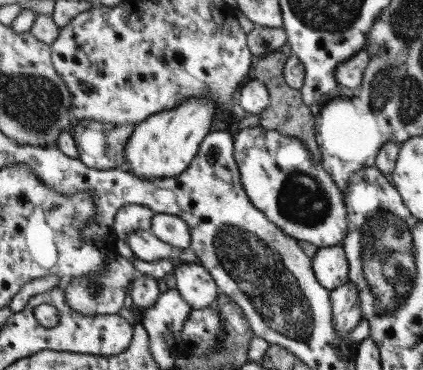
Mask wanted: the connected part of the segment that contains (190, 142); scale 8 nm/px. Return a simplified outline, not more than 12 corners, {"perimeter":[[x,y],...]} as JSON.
{"perimeter":[[192,97],[136,125],[124,168],[180,176],[213,129],[215,100]]}

